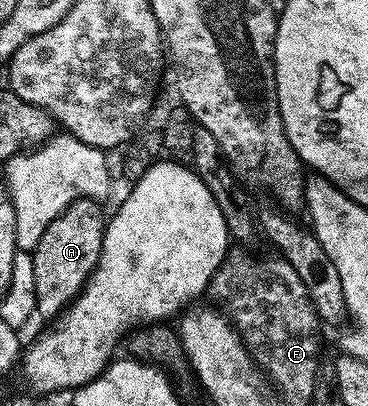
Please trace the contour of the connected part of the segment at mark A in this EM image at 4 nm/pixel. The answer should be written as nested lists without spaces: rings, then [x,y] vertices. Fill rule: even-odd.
[[[81,199],[56,219],[43,233],[43,241],[32,252],[37,282],[38,316],[56,320],[73,306],[78,295],[85,290],[90,276],[101,259],[107,217],[96,200]]]

